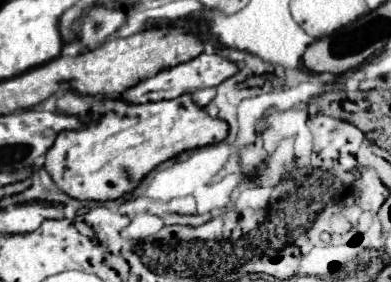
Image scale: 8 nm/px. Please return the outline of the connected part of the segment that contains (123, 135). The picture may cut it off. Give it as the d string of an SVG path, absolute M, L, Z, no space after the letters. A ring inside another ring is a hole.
M69 89L57 97L55 113L75 115L81 121L91 117L89 125L83 129L61 131L43 163L43 169L59 189L81 201L119 199L125 193L131 193L157 165L183 151L219 143L229 133L227 121L205 113L189 93L175 99L133 105L123 99L81 95Z

